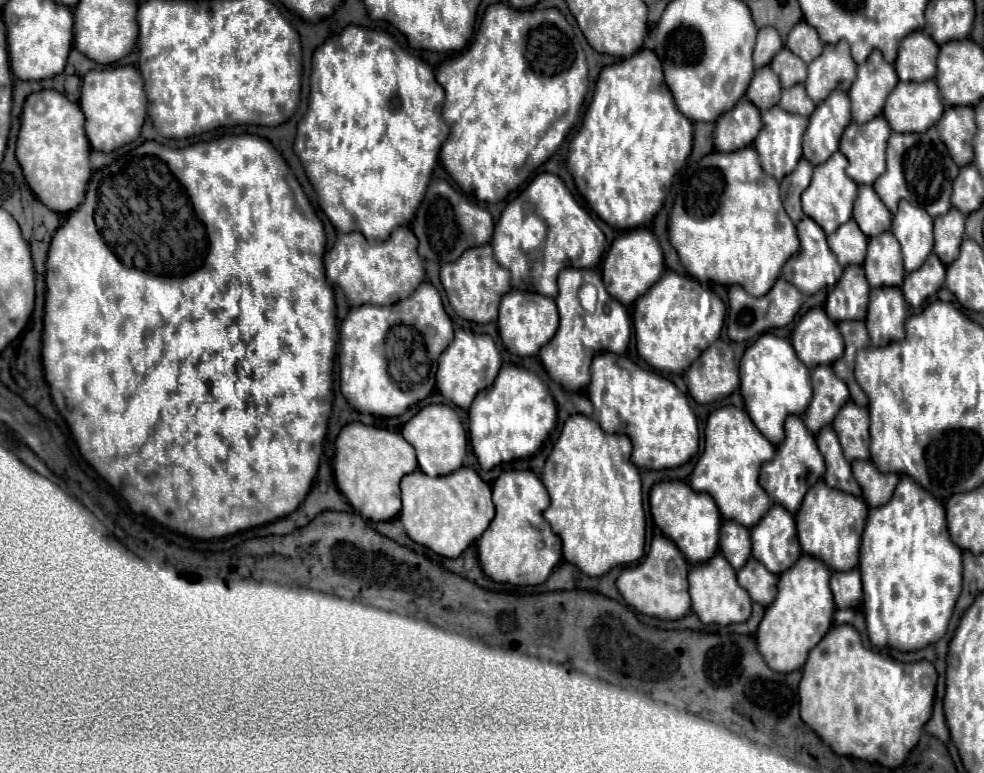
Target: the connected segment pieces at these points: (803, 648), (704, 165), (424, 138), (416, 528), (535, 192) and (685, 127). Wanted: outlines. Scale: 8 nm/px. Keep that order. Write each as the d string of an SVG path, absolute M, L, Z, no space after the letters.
M801 555L793 567L779 575L777 597L765 609L757 631L757 647L765 663L779 671L791 673L805 665L809 651L823 639L833 623L833 595L829 589L829 569L821 559Z
M753 147L733 153L713 151L689 169L689 177L681 189L677 189L673 211L669 215L669 239L693 279L701 283L713 281L727 287L739 283L749 295L765 295L779 277L783 263L799 249L795 223L781 203L779 183L759 167L759 157Z
M349 25L345 27L337 37L329 39L325 45L317 47L313 53L313 71L311 71L311 95L309 95L309 111L305 113L305 117L299 121L297 125L297 137L295 137L295 153L299 155L305 173L311 181L311 185L317 191L317 201L319 207L323 209L323 213L329 217L329 221L337 227L337 231L341 233L351 233L351 231L363 231L363 235L367 235L367 239L377 239L383 241L391 235L391 231L399 225L407 225L423 195L425 189L429 185L431 173L437 165L437 157L439 157L439 149L443 145L443 141L449 135L449 127L445 125L445 121L441 119L441 107L445 101L445 93L443 87L439 87L439 83L435 81L433 75L433 67L417 57L413 57L411 53L407 53L405 49L401 49L395 39L389 33L383 31L373 31L373 29L365 29L365 27L357 27L357 25Z
M461 467L451 475L429 477L413 471L401 479L403 509L399 519L407 535L443 557L459 557L473 541L477 541L495 517L491 487L471 467Z
M539 173L505 207L499 223L495 225L491 245L497 263L511 271L513 289L539 291L541 295L557 297L559 271L563 267L595 267L605 251L605 235L591 215L573 199L561 177Z
M651 49L603 67L583 125L569 143L567 169L591 211L615 229L651 225L665 191L687 163L693 123L675 107L663 79L663 65Z

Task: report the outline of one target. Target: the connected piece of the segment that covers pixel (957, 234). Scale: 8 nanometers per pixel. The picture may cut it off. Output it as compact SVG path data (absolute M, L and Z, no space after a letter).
M951 209L947 215L935 217L935 247L933 253L943 259L945 265L959 257L959 247L963 241L965 215Z

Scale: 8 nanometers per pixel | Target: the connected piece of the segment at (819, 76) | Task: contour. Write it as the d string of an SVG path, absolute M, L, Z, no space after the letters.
M839 41L835 45L825 45L823 53L809 65L809 75L805 81L807 95L821 103L833 91L849 91L855 79L855 61L849 53L849 43Z

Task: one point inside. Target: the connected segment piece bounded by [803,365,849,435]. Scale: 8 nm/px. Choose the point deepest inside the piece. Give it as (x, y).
(829, 393)

